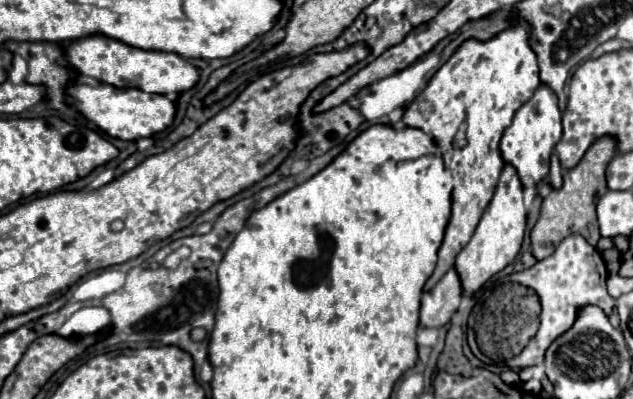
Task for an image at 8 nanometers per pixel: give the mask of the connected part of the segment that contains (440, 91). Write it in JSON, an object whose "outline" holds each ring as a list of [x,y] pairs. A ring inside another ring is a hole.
{"outline":[[[515,22],[487,42],[463,42],[461,48],[437,70],[427,88],[407,106],[403,124],[425,130],[433,136],[435,144],[441,148],[443,168],[451,173],[453,186],[451,218],[439,248],[437,268],[425,282],[425,292],[429,292],[441,276],[453,268],[455,256],[473,236],[505,166],[499,154],[503,130],[511,124],[523,102],[533,96],[539,84],[537,56],[529,48],[529,26],[525,22]]]}

